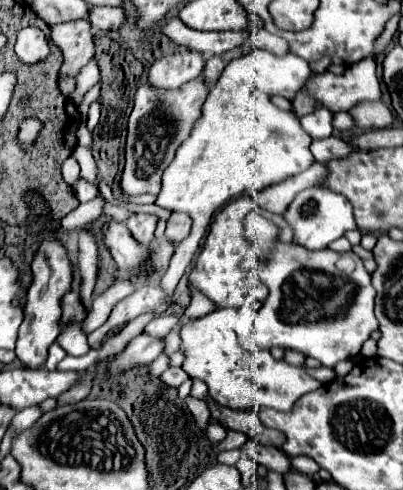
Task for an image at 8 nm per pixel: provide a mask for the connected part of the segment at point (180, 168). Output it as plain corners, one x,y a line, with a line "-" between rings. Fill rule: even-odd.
252,50
250,54
232,60
218,82
210,86
202,118
164,172
162,192
156,200
160,208
170,212
184,210
194,220
192,234
178,244
172,264
162,276
160,286
168,290
168,294
174,292
178,280
192,262
214,210
242,192
262,192
272,184
296,176
314,162
308,148
312,138
300,126
300,118
270,104
270,96
292,98
310,76
308,70
304,58
290,52
276,56
268,50

